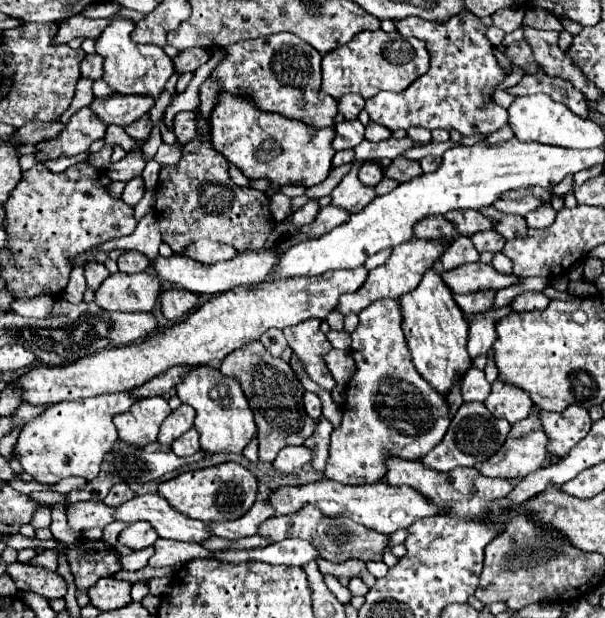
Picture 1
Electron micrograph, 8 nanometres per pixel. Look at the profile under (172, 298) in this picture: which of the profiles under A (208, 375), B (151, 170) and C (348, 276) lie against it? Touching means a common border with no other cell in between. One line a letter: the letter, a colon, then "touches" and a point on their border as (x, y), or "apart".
A: apart
B: apart
C: touches (182, 318)

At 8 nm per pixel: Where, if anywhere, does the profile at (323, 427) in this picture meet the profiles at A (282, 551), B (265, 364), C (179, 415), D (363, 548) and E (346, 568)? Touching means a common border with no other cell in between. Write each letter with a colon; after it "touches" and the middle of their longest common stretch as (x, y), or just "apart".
A: apart
B: touches (312, 432)
C: apart
D: apart
E: apart

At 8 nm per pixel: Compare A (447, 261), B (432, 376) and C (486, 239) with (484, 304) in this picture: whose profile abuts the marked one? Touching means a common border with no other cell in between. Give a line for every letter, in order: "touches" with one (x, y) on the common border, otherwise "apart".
A: apart
B: touches (458, 305)
C: apart

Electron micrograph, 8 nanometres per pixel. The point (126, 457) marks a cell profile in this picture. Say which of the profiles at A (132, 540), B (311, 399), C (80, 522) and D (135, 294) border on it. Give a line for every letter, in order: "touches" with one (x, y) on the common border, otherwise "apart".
A: apart
B: apart
C: touches (83, 500)
D: apart

